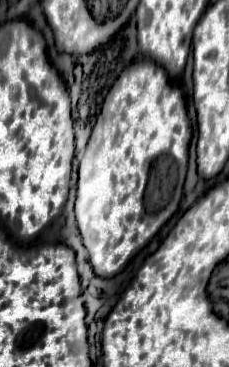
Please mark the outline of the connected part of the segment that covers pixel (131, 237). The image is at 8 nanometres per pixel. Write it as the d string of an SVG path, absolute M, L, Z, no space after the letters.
M138 60L128 66L110 88L88 148L79 163L76 220L96 276L112 278L122 272L126 264L144 250L160 228L178 212L180 200L184 198L182 186L186 180L190 138L192 132L184 96L176 84L170 84L166 70L150 60Z

